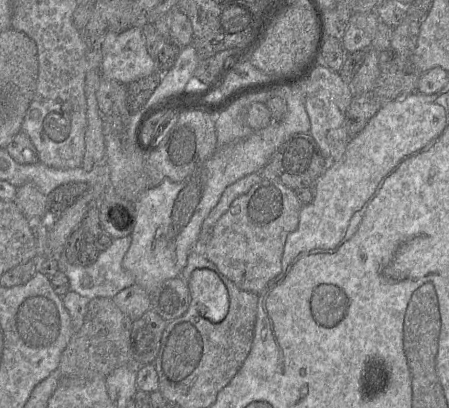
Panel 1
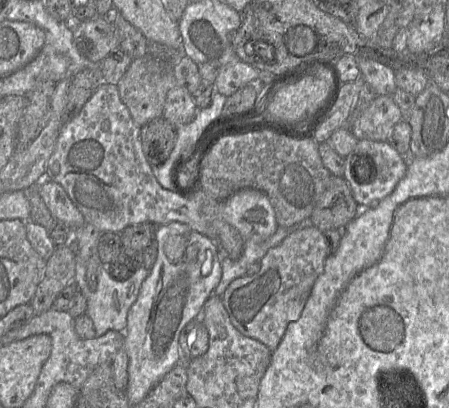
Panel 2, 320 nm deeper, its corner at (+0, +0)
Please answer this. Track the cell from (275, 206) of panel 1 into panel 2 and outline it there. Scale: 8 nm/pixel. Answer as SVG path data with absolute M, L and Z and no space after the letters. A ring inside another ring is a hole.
M307 223L287 231L283 240L260 259L260 269L233 280L221 300L233 326L274 351L288 325L302 314L316 279L324 270L329 248L323 232Z

